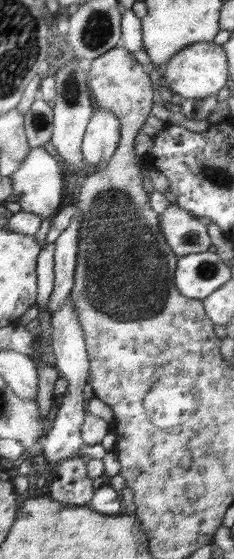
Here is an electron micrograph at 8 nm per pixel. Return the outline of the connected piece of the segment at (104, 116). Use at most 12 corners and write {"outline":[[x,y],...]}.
{"outline":[[111,109],[93,110],[82,144],[83,161],[102,167],[119,142]]}

